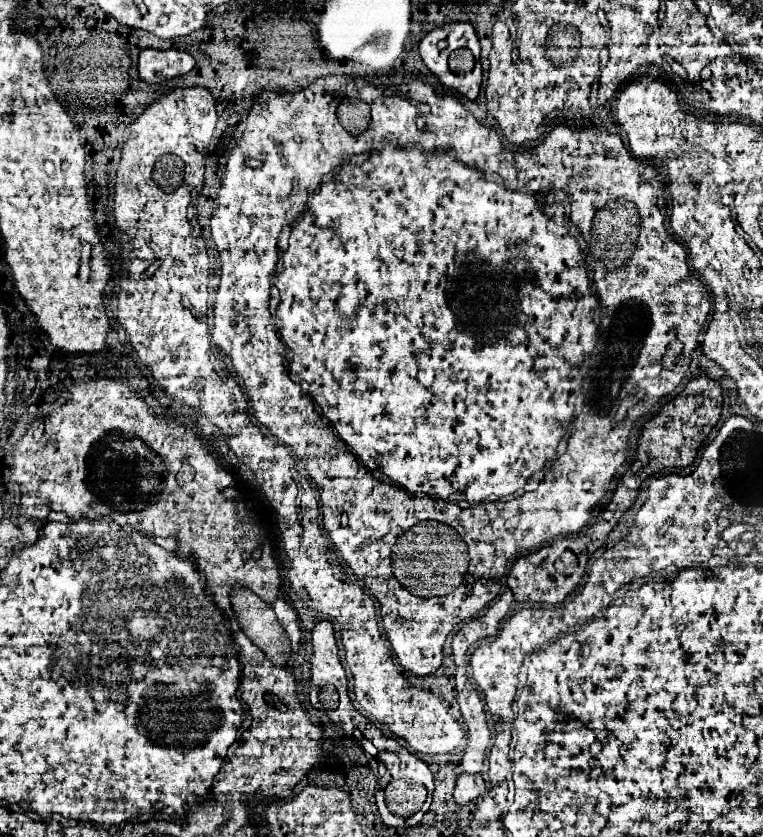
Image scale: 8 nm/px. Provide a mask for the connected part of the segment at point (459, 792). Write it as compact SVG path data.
M462 774L456 782L456 788L454 788L454 802L464 806L472 800L476 800L478 796L484 794L484 780L480 774Z

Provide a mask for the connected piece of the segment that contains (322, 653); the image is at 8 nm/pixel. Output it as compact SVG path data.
M322 620L314 626L312 646L314 646L314 654L310 660L311 687L320 688L324 684L330 684L334 690L338 690L344 696L348 693L346 672L340 664L334 630L328 620Z

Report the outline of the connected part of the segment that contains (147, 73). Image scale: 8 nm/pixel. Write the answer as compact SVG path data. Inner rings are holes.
M146 48L138 58L138 74L146 84L160 84L194 68L194 58L184 50Z

